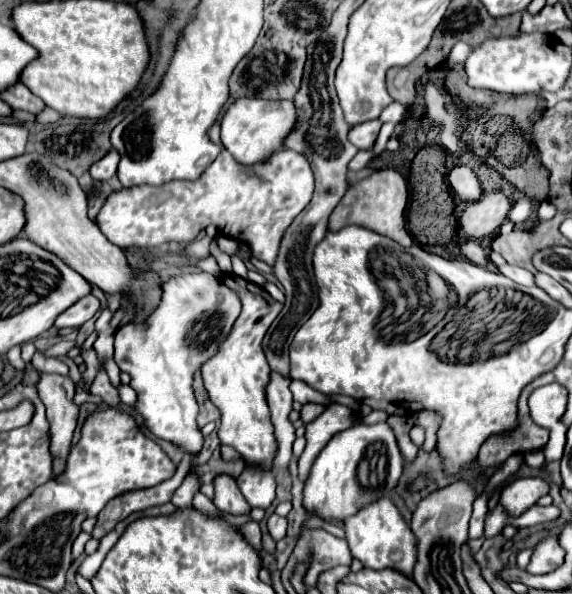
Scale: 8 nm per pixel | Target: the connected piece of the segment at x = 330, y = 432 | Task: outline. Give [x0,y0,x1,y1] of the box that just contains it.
[299,403,357,481]

